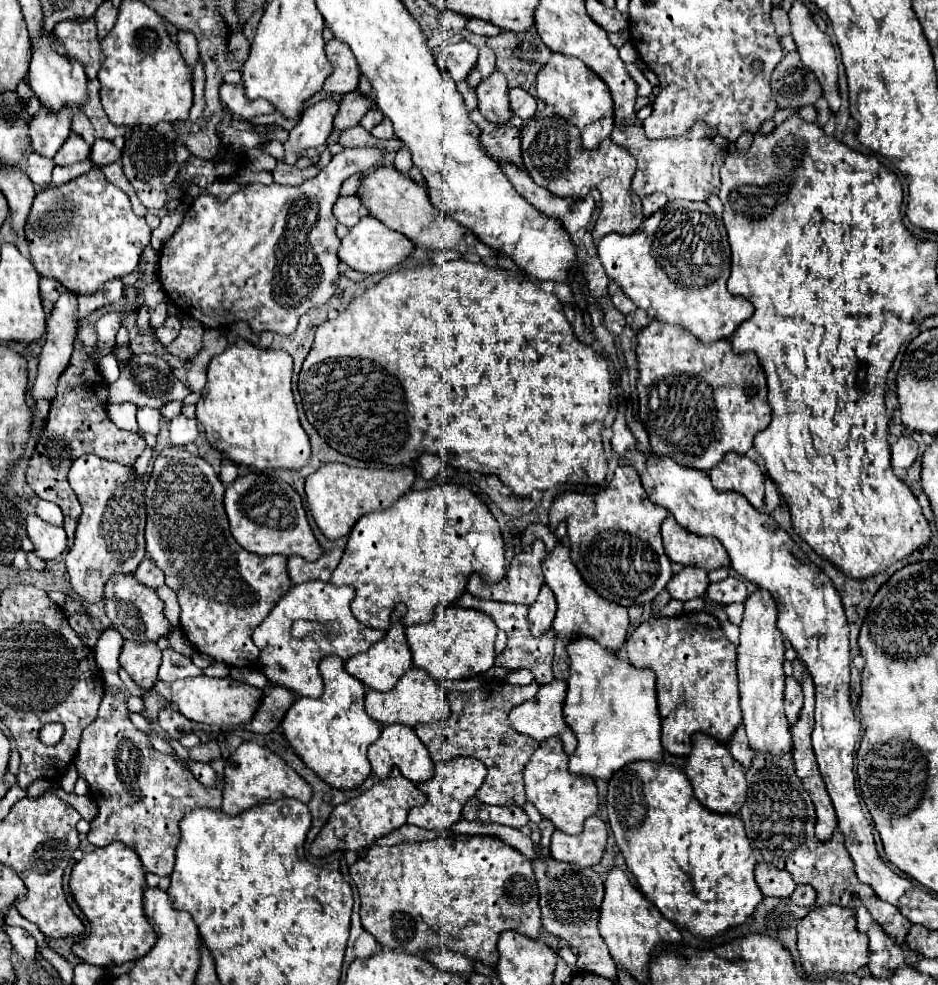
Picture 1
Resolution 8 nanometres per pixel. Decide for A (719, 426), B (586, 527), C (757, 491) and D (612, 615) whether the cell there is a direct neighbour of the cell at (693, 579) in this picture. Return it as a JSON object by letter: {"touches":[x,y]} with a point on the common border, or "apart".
{"A":"apart","B":{"touches":[670,579]},"C":"apart","D":"apart"}

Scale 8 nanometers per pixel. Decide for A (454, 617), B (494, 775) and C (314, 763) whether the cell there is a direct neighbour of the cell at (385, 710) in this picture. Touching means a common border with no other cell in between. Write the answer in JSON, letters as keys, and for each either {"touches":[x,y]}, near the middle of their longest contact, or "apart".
{"A":{"touches":[427,672]},"B":{"touches":[438,720]},"C":{"touches":[366,712]}}

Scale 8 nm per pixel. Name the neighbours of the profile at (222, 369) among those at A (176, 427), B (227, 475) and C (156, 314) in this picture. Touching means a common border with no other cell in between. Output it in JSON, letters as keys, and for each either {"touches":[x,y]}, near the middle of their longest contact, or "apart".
{"A":{"touches":[197,422]},"B":{"touches":[230,460]},"C":"apart"}

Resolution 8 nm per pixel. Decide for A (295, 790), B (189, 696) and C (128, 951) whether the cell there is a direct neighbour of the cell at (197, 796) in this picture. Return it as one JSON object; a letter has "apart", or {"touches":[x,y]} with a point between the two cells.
{"A":{"touches":[222,799]},"B":"apart","C":{"touches":[129,848]}}

